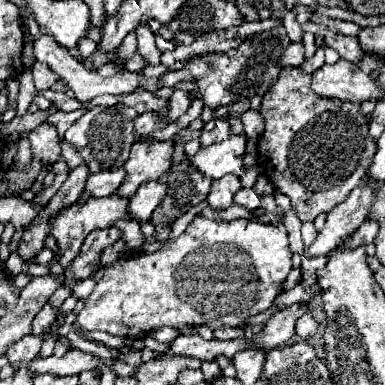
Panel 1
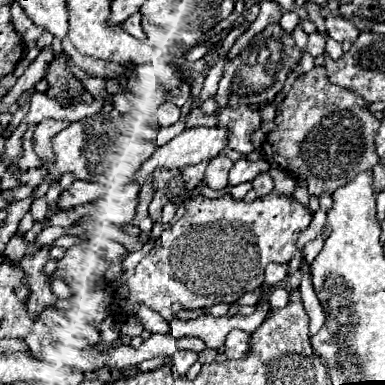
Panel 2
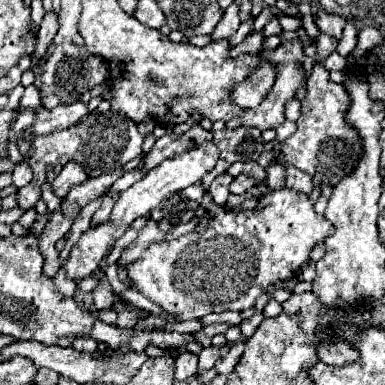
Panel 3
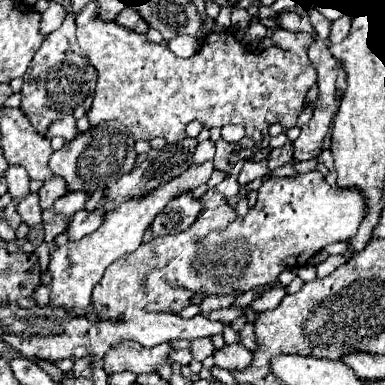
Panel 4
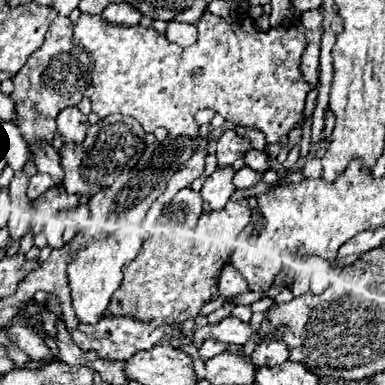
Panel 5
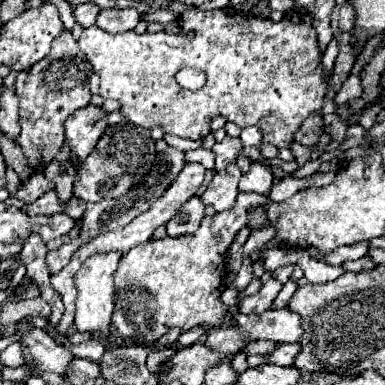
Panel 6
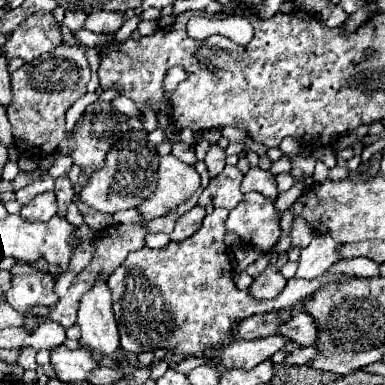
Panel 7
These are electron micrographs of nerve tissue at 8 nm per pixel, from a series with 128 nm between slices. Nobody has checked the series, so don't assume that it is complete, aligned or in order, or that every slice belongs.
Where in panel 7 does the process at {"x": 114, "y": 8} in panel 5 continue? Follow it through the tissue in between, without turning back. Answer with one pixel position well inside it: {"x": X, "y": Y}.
{"x": 107, "y": 22}

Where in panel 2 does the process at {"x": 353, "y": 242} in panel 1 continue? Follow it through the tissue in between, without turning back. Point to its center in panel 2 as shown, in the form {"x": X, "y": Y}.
{"x": 383, "y": 201}

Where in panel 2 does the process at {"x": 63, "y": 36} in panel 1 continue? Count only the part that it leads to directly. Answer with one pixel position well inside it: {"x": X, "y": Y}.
{"x": 47, "y": 9}

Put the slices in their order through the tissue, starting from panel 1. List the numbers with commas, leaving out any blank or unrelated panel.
1, 2, 3, 4, 5, 6, 7

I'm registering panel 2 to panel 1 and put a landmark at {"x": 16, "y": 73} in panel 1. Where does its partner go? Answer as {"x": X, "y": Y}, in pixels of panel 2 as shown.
{"x": 9, "y": 76}

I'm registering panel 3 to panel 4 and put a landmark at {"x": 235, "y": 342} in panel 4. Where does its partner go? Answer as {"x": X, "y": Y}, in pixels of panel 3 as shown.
{"x": 229, "y": 351}

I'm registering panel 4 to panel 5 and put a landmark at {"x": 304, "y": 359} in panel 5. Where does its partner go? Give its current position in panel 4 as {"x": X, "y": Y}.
{"x": 306, "y": 349}

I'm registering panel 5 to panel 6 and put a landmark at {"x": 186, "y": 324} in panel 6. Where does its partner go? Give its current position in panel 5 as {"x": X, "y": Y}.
{"x": 190, "y": 325}

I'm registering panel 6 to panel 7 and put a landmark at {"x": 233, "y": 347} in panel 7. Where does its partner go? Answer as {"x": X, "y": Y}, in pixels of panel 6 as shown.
{"x": 233, "y": 347}

